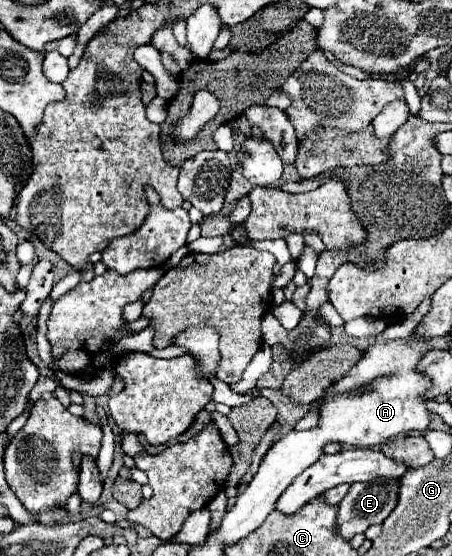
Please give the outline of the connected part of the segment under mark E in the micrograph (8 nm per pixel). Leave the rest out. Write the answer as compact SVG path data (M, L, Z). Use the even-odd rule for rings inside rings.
M371 480L351 484L349 494L339 504L339 534L351 540L371 524L383 524L399 502L399 480Z

